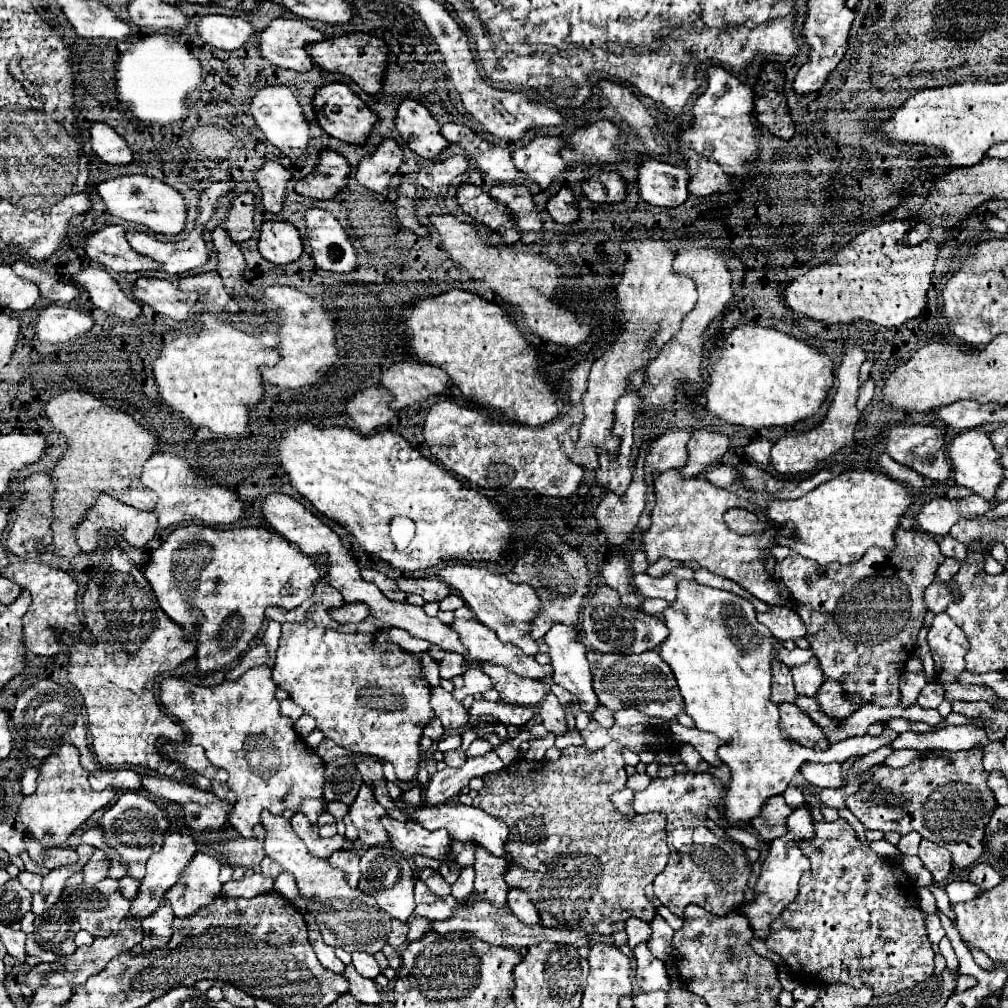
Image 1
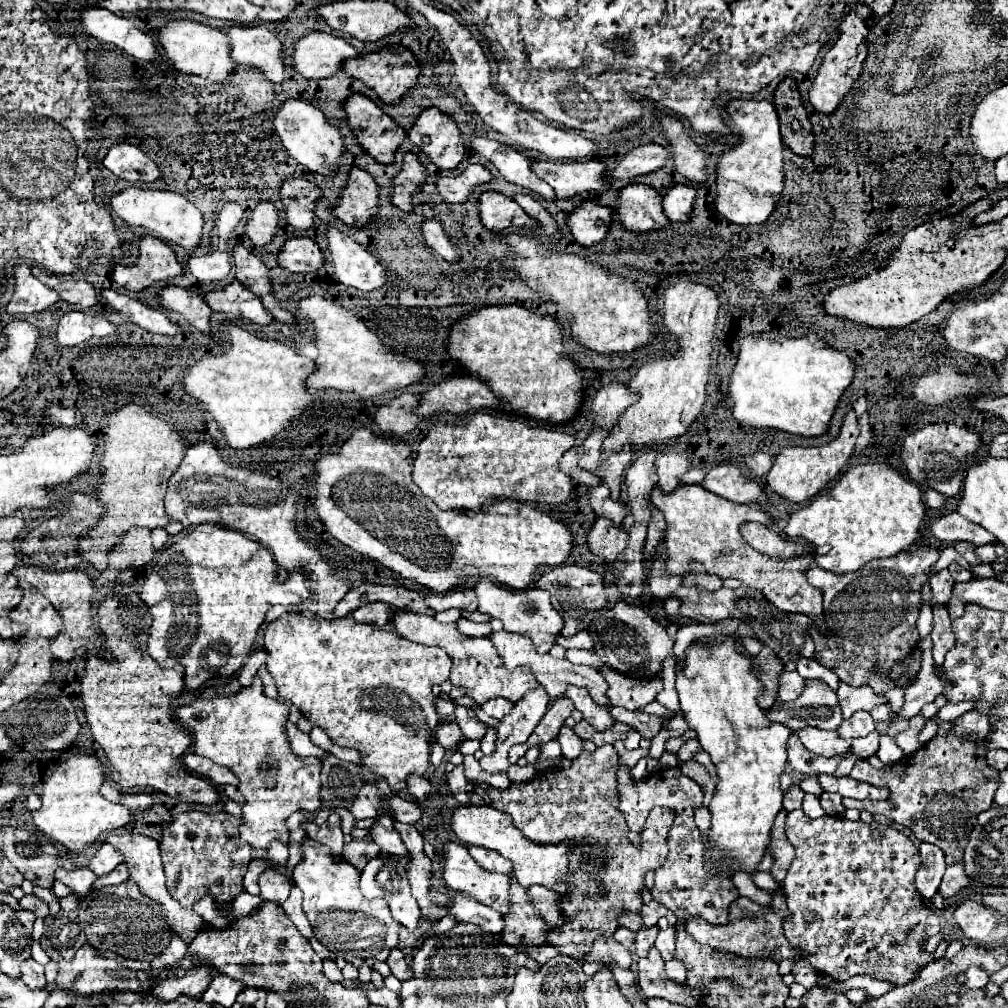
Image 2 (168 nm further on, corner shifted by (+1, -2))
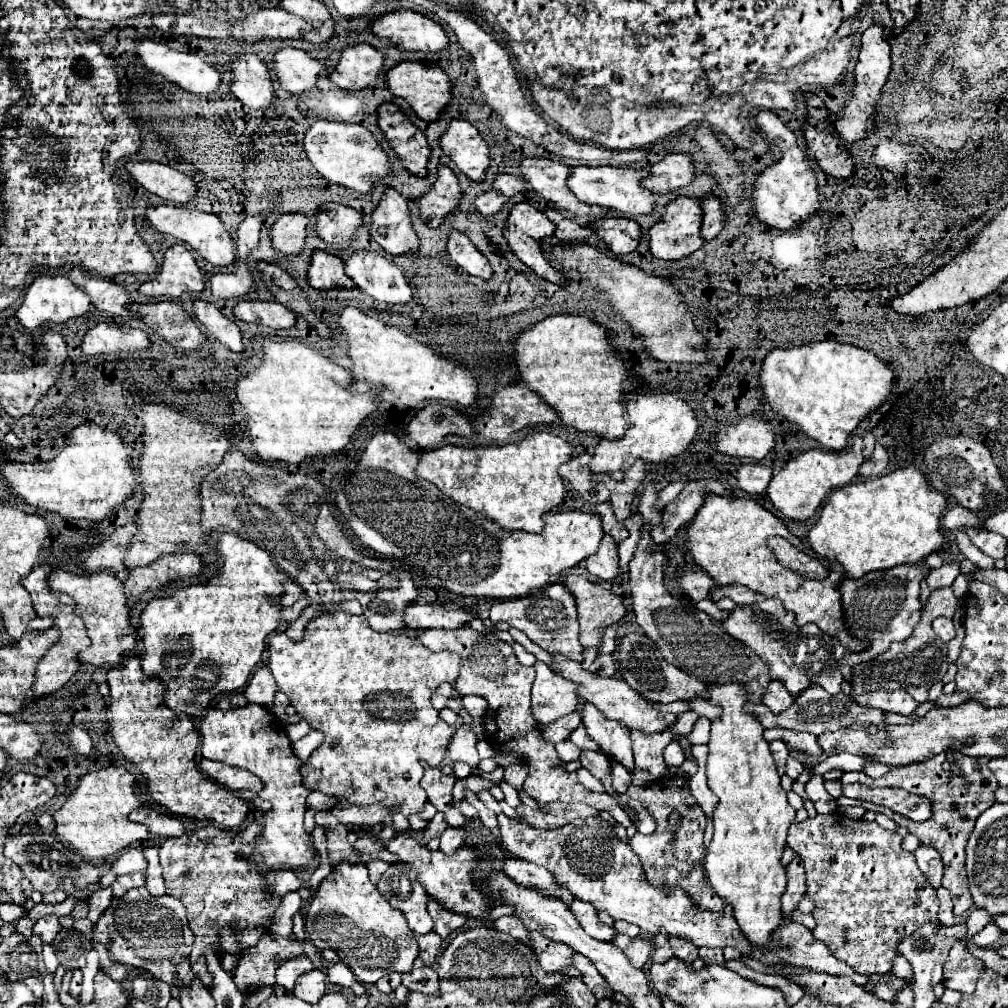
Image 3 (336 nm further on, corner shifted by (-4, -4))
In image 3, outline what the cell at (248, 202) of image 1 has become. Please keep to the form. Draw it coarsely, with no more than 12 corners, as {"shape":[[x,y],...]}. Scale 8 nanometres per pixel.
{"shape":[[281,215],[271,229],[273,247],[297,255],[307,237],[309,219]]}

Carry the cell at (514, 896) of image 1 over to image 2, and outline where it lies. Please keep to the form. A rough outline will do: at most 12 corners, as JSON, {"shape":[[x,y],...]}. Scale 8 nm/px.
{"shape":[[528,887],[530,903],[548,925],[560,927],[564,917],[556,891]]}

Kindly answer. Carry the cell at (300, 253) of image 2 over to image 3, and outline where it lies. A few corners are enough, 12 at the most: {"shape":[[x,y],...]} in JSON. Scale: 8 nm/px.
{"shape":[[315,251],[309,265],[313,289],[355,289],[337,255]]}

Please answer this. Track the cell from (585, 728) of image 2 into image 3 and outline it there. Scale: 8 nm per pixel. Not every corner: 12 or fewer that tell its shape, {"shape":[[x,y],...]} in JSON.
{"shape":[[579,725],[571,737],[577,747],[599,751],[597,743],[589,739],[583,725]]}

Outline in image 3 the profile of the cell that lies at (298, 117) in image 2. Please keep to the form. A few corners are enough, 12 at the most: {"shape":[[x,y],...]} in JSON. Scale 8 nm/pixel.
{"shape":[[317,119],[305,151],[331,183],[373,193],[393,173],[361,125]]}

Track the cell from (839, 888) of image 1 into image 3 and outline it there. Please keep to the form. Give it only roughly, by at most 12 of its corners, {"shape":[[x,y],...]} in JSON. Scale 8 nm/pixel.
{"shape":[[817,815],[789,827],[815,939],[861,975],[937,923],[901,835]]}

